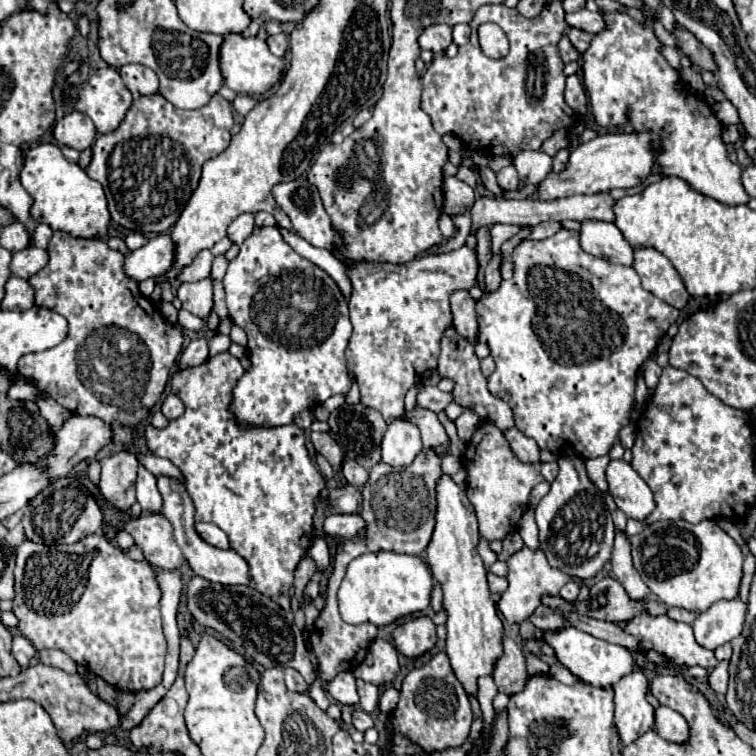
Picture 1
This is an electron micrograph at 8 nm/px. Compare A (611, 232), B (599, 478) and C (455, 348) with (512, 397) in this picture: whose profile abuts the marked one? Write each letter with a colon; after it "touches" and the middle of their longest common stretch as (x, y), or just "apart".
A: touches (598, 256)
B: touches (596, 456)
C: touches (501, 400)

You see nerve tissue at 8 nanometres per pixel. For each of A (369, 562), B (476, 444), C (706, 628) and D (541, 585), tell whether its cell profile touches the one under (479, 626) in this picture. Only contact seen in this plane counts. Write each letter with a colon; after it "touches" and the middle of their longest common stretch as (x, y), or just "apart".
A: touches (428, 566)
B: touches (474, 511)
C: apart
D: touches (499, 615)

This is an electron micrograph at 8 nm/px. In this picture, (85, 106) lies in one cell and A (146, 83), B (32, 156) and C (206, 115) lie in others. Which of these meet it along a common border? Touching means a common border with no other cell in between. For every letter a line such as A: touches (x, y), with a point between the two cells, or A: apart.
A: touches (125, 84)
B: apart
C: touches (121, 121)

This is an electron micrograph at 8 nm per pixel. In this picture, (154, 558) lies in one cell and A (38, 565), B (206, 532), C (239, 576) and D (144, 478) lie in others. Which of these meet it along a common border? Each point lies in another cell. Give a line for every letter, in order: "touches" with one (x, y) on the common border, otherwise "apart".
A: touches (149, 563)
B: apart
C: touches (173, 535)
D: touches (152, 513)

